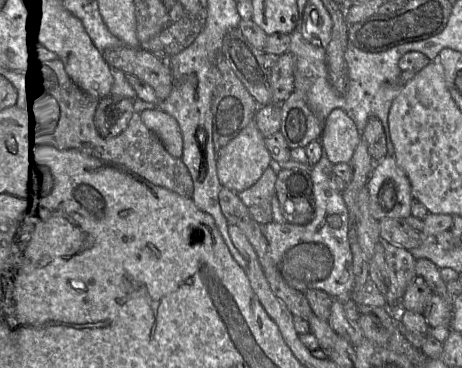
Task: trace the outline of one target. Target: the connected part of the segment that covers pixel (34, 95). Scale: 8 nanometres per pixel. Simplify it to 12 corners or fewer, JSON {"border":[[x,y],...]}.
{"border":[[61,61],[33,67],[16,107],[44,141],[184,198],[192,177],[135,111],[103,138],[99,100]]}

